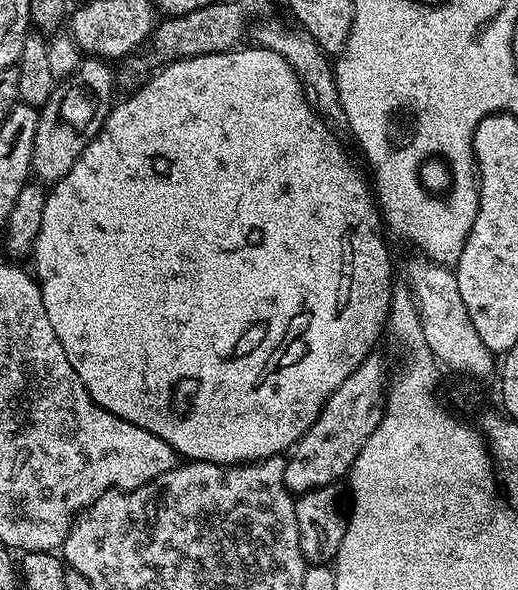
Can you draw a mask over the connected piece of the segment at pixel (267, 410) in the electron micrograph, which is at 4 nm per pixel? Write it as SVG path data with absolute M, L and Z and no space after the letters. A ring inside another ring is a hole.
M240 46L240 47L237 47L237 48L236 48L236 49L235 49L235 50L233 50L233 51L231 51L231 52L215 52L215 53L214 53L214 54L206 54L206 55L205 55L205 56L192 56L192 57L190 57L190 58L189 58L189 59L188 59L188 60L173 60L173 61L171 61L171 62L168 62L168 63L165 63L165 64L164 64L164 65L163 65L163 67L164 67L164 69L162 69L162 70L161 70L161 72L160 72L160 73L158 73L158 74L157 74L157 76L156 76L156 77L154 77L154 78L153 78L153 80L151 80L151 78L148 78L148 79L145 79L145 80L144 80L144 81L143 81L143 83L141 83L141 84L140 84L140 85L139 85L139 87L137 87L137 88L140 88L140 87L141 87L141 88L140 88L140 89L138 89L138 90L137 90L137 92L136 92L136 93L134 93L134 94L133 94L133 96L128 96L128 97L126 97L126 98L125 98L125 100L124 100L124 101L122 101L122 102L121 102L121 104L120 104L120 101L119 101L119 103L117 103L117 104L116 104L116 105L115 105L115 107L113 107L113 109L112 109L112 111L111 111L111 112L109 112L109 114L108 114L108 116L107 116L107 118L106 118L106 119L105 119L105 120L104 120L104 127L103 127L103 128L101 128L101 130L100 130L100 133L99 133L99 134L98 134L98 135L96 135L96 137L95 137L95 138L94 138L94 139L92 139L92 140L91 140L91 142L89 142L89 143L88 143L88 145L87 145L87 146L86 146L86 150L85 150L85 151L84 151L84 153L83 153L83 154L81 154L81 156L80 156L80 157L79 157L79 158L78 158L78 162L74 162L74 166L73 166L73 167L72 167L72 169L71 169L71 170L70 170L70 174L66 174L66 178L62 178L62 179L61 179L61 180L59 180L59 181L58 181L58 183L56 183L56 184L53 184L53 185L51 185L51 188L50 188L50 191L49 191L49 192L48 192L48 193L47 193L47 195L45 195L45 198L44 198L44 209L43 209L43 210L42 210L42 230L38 230L38 238L37 238L37 239L36 239L36 246L35 246L35 249L34 249L34 261L35 261L35 260L36 260L36 272L35 272L35 271L34 271L34 274L35 274L35 277L36 277L36 278L37 278L37 279L38 279L38 283L39 283L39 286L40 286L40 293L41 293L41 294L42 294L42 302L43 302L43 303L44 303L44 305L45 305L45 306L46 306L46 314L50 314L50 326L54 326L54 334L58 334L58 342L62 342L62 350L66 350L66 358L70 358L70 366L74 366L74 370L75 370L75 371L76 371L76 373L77 373L77 374L78 374L78 378L82 378L82 382L83 382L83 383L84 383L84 385L85 385L85 386L86 386L86 390L87 390L87 391L88 391L88 393L89 393L89 394L90 394L90 398L91 398L91 399L92 399L92 403L94 403L94 404L97 404L97 405L98 405L98 406L102 406L102 407L103 407L103 408L105 408L105 409L106 409L106 410L110 410L110 414L114 414L114 415L115 415L115 416L119 416L119 417L120 417L120 419L121 419L121 420L128 420L128 421L129 421L129 422L130 422L130 423L132 423L132 424L137 424L137 425L138 425L138 426L142 426L142 427L143 427L143 428L145 428L145 429L146 429L146 430L150 430L150 434L154 434L154 435L155 435L155 436L157 436L157 437L158 437L158 438L160 438L160 439L164 439L164 440L165 440L165 441L166 441L166 443L168 443L168 444L169 444L169 446L170 446L170 447L172 447L172 448L173 448L173 450L174 450L174 452L175 452L175 453L177 453L177 454L179 454L179 455L180 455L180 456L181 456L181 457L184 457L184 458L187 458L187 459L188 459L188 460L189 460L189 461L194 461L194 460L205 460L205 461L206 461L206 462L210 462L210 463L211 463L211 464L222 464L222 465L225 465L225 466L235 466L235 465L237 465L237 464L247 464L247 463L249 463L249 462L255 462L255 461L257 461L257 460L265 460L265 458L267 458L267 456L278 456L278 455L281 455L281 454L284 454L284 453L287 453L287 452L288 452L288 451L289 451L289 449L291 449L291 448L292 448L292 447L293 447L293 446L295 446L295 444L297 444L297 442L299 442L299 440L301 440L301 438L303 438L303 436L304 436L304 435L305 435L305 434L306 434L306 430L310 430L310 426L311 426L311 425L312 425L312 423L313 423L313 422L315 422L315 420L316 420L316 419L318 419L318 418L319 418L319 417L320 417L320 411L322 411L322 410L323 410L323 408L324 408L324 404L325 404L325 403L326 403L326 402L327 402L327 400L328 400L328 399L329 399L329 398L330 398L330 394L334 394L334 390L335 390L335 389L336 389L336 388L337 388L337 387L338 387L338 386L342 386L342 382L346 382L346 378L350 378L350 374L351 374L351 373L352 373L352 371L354 371L354 370L355 370L355 368L356 368L356 365L357 365L357 361L359 361L359 360L360 360L360 359L361 359L361 356L362 356L362 353L363 353L363 352L364 352L364 351L365 351L365 349L364 349L364 350L363 350L363 348L364 348L364 347L366 347L366 346L367 346L367 344L368 344L368 316L380 316L380 318L384 318L384 317L387 317L387 315L388 315L388 311L390 311L390 309L392 309L392 294L393 294L393 291L394 291L394 283L393 283L393 284L392 284L392 256L391 256L391 254L390 254L390 253L388 253L388 244L387 244L387 242L386 242L386 241L384 241L384 232L383 232L383 230L382 230L382 229L380 229L380 222L381 222L381 226L382 226L382 212L381 212L381 209L380 209L380 208L379 208L379 207L378 207L378 200L377 200L377 197L376 197L376 196L375 196L375 195L374 195L374 192L373 192L373 189L372 189L372 188L371 188L371 187L370 187L370 184L369 184L369 181L368 181L368 184L367 184L367 182L366 182L366 181L364 181L364 176L363 176L363 174L362 174L362 173L360 173L360 172L359 172L359 170L358 170L358 169L356 169L356 164L355 164L355 162L354 162L354 161L352 161L352 160L351 160L351 158L350 158L350 157L348 157L348 152L347 152L347 150L346 150L346 149L344 149L344 148L343 148L343 146L342 146L342 145L340 145L340 140L339 140L339 138L338 138L338 137L336 137L336 136L335 136L335 134L334 134L334 133L332 133L332 132L331 132L331 130L330 130L330 129L328 129L328 127L330 127L330 124L329 124L329 121L328 121L328 120L327 120L327 119L325 119L325 117L324 117L324 116L323 116L323 115L321 115L321 113L320 113L320 112L319 112L319 111L317 111L317 109L316 109L316 108L315 108L315 107L314 107L314 105L313 105L313 103L312 103L312 101L311 101L311 99L310 99L310 97L309 97L309 95L308 95L308 93L307 93L307 91L306 91L306 89L305 89L305 87L304 87L304 83L303 83L303 82L301 82L301 80L300 80L300 79L299 79L299 78L298 78L298 74L297 74L297 73L296 73L296 72L295 72L295 71L294 71L294 69L292 69L292 67L291 67L291 66L290 66L290 62L286 62L286 58L282 58L282 57L281 57L281 56L279 56L279 55L278 55L278 54L277 54L277 53L276 53L276 52L275 52L275 51L274 51L274 50L270 50L270 49L269 49L269 48L261 48L261 47L259 47L259 46L251 46L251 47L252 47L252 48L244 48L244 47L245 47L245 46Z

